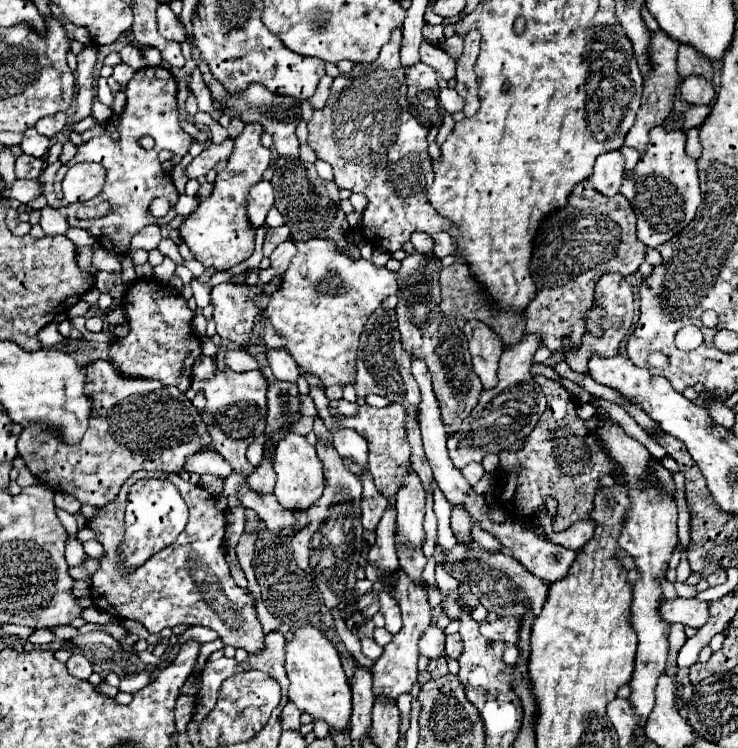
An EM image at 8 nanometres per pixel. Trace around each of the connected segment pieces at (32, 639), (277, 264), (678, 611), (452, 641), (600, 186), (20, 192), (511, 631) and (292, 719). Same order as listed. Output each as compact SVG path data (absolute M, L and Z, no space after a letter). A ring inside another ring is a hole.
M41 628L35 630L35 632L28 638L28 642L38 646L52 642L54 638L55 635L52 631L52 628Z
M292 239L282 241L282 243L274 249L274 253L270 255L272 267L278 269L278 271L286 271L288 265L290 265L290 259L296 255L296 249L298 249L298 247L296 247L296 243L294 243Z
M660 599L658 615L666 623L682 623L688 627L702 627L708 621L708 603L698 599Z
M458 633L446 637L446 655L452 659L458 659L462 653L462 639Z
M614 149L596 157L594 175L590 177L590 183L596 191L610 197L618 193L622 175L624 175L624 155L620 153L620 149Z
M20 179L10 189L4 191L4 197L18 199L20 203L30 203L38 195L42 195L42 183L36 183L36 181L20 181Z
M508 617L498 621L482 621L480 633L490 641L504 641L504 643L518 643L520 641L520 627L522 617Z
M288 701L286 707L282 709L281 724L283 730L299 730L301 727L300 711Z

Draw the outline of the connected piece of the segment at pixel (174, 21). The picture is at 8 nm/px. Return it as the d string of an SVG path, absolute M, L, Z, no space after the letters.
M162 3L158 9L158 31L162 33L162 37L170 41L178 41L178 43L186 41L186 29L180 23L178 15L172 13L168 3Z

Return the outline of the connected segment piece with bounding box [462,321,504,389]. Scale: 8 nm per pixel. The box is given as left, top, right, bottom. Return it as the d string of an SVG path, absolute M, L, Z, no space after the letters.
M466 321L464 325L464 335L468 339L470 355L472 355L472 367L476 375L480 377L482 385L488 389L496 385L496 369L498 369L498 359L504 351L504 345L496 333L482 321Z

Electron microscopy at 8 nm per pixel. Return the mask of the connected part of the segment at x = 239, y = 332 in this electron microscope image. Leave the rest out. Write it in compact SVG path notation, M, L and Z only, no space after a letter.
M220 283L212 287L212 307L216 333L230 341L248 347L254 319L266 309L270 293L264 293L264 285L232 285Z

